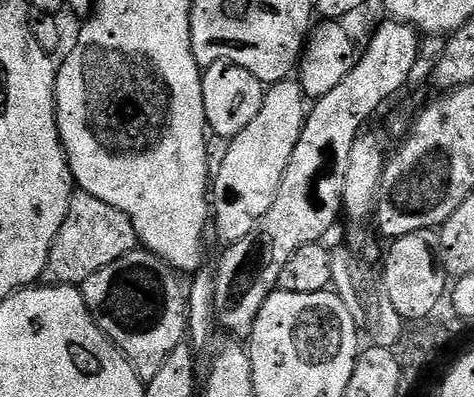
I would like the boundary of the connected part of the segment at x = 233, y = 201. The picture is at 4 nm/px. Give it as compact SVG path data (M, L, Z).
M299 82L274 83L265 90L258 117L227 144L228 152L220 168L217 171L215 168L210 183L210 223L214 231L216 227L216 235L224 245L242 241L266 217L270 205L274 205L278 185L282 185L282 173L286 173L294 145L302 137L305 118L306 96Z

